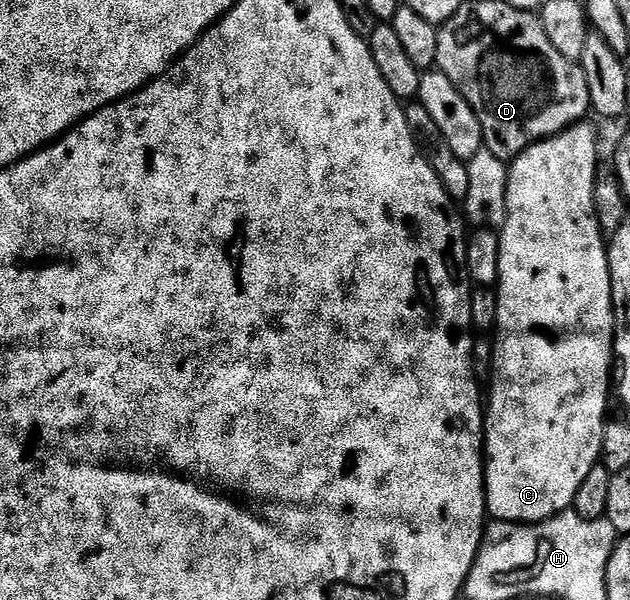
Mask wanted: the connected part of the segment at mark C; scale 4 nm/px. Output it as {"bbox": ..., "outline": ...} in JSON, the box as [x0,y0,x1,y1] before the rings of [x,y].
{"bbox":[484,123,614,523],"outline":[[[579,123],[573,125],[571,129],[566,129],[563,133],[557,133],[555,137],[549,137],[546,141],[536,143],[532,147],[528,147],[519,157],[515,157],[509,162],[508,168],[510,178],[508,179],[508,191],[506,192],[506,221],[502,224],[501,230],[498,233],[500,239],[500,275],[498,276],[498,284],[496,292],[498,294],[498,323],[496,332],[493,334],[494,346],[494,366],[492,380],[489,382],[490,393],[488,389],[488,408],[485,410],[486,418],[486,436],[484,438],[484,464],[486,466],[486,511],[493,520],[496,521],[513,521],[515,523],[537,523],[546,521],[549,517],[555,517],[557,513],[565,513],[573,506],[576,499],[576,491],[580,491],[580,483],[584,483],[584,479],[588,475],[588,471],[592,471],[594,465],[599,464],[602,455],[602,436],[604,435],[604,427],[608,420],[608,412],[606,413],[606,396],[611,396],[612,393],[612,377],[610,381],[610,365],[612,369],[612,358],[614,357],[614,308],[612,307],[612,283],[610,282],[610,272],[608,271],[608,259],[606,258],[607,242],[602,235],[602,229],[598,225],[598,220],[594,214],[594,188],[596,187],[596,175],[600,168],[600,160],[598,161],[598,137],[594,134],[594,129],[587,123]]]}

